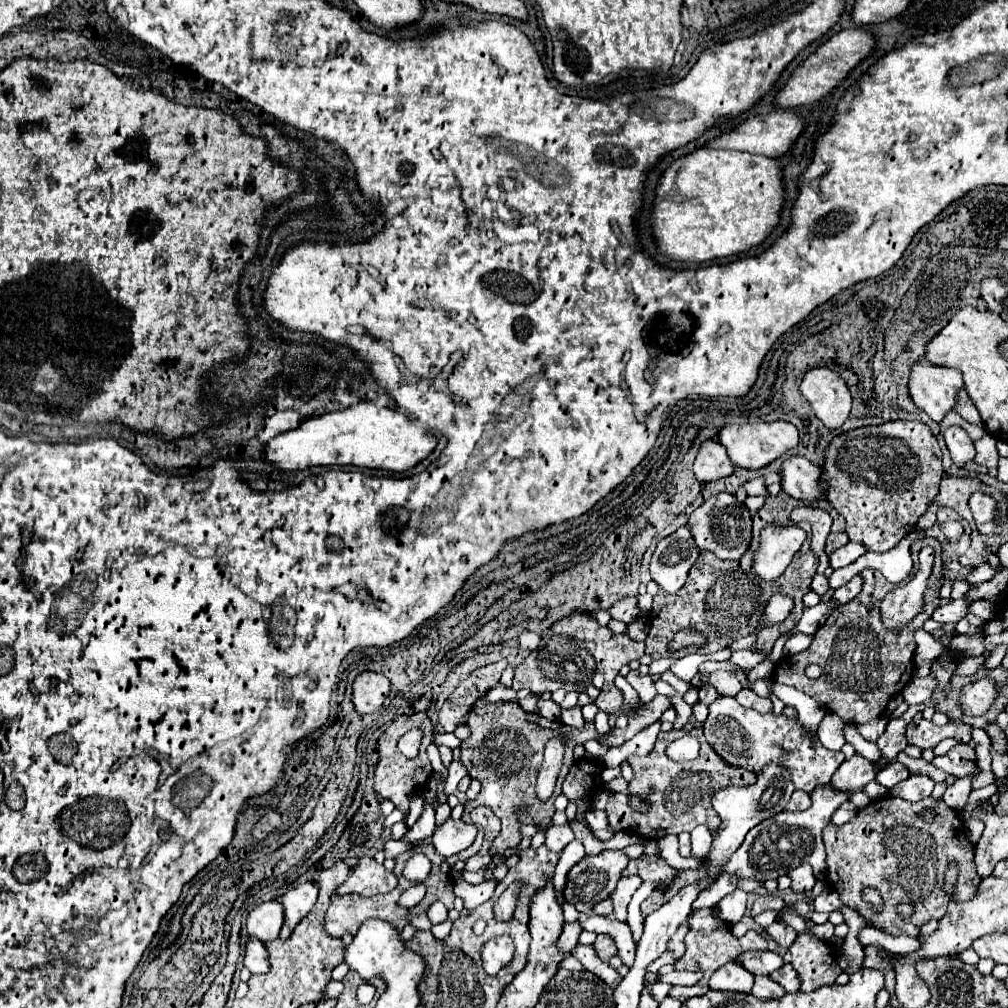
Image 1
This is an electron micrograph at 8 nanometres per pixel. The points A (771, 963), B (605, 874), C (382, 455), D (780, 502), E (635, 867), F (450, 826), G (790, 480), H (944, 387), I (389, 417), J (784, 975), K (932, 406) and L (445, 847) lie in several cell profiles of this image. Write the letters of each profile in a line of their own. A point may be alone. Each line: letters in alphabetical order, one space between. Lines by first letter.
A
B
C I
D
E
F L
G
H K
J

